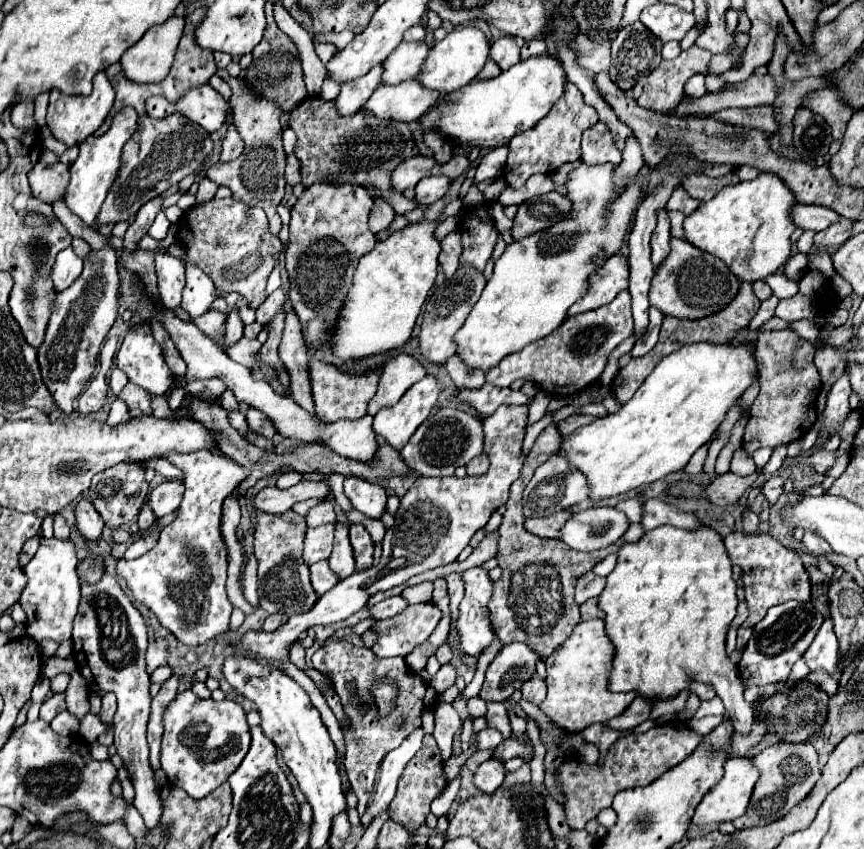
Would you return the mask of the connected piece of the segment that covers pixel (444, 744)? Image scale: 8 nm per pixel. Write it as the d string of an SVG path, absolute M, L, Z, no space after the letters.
M437 696L435 702L435 730L433 730L433 738L437 740L437 746L441 748L441 758L447 760L451 758L451 744L453 744L453 736L455 732L461 728L461 718L457 716L455 708L451 704L447 704L441 696Z

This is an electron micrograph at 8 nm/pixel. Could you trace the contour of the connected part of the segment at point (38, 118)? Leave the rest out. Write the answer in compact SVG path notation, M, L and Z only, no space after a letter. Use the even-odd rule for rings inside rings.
M41 92L35 98L35 122L39 126L45 126L45 114L47 114L47 102L49 102L49 92Z

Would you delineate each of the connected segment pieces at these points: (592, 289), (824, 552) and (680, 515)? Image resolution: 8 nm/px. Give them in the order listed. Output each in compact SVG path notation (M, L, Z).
M621 254L611 256L611 260L607 260L607 264L603 268L599 268L599 272L591 274L589 282L591 282L591 286L589 286L587 294L569 308L569 316L605 306L619 292L627 290L629 288L629 262L627 262L627 258Z
M807 532L807 534L803 536L803 546L805 546L805 550L809 550L809 552L815 554L815 556L829 556L829 554L833 554L831 546L829 546L823 538L813 536L811 532Z
M651 498L643 502L643 518L641 518L641 526L645 530L653 530L657 526L663 524L671 524L677 528L687 528L687 530L695 530L697 526L701 526L701 522L687 512L681 512L677 506L673 508L673 504L669 506L667 502L659 500L659 498Z

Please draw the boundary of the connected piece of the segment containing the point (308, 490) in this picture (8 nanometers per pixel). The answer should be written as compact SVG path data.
M301 480L299 484L281 490L277 486L273 488L263 488L257 496L255 496L255 508L261 512L269 512L269 514L283 514L287 510L291 510L297 502L301 500L309 500L309 498L325 498L329 492L325 482L309 482L309 480Z

